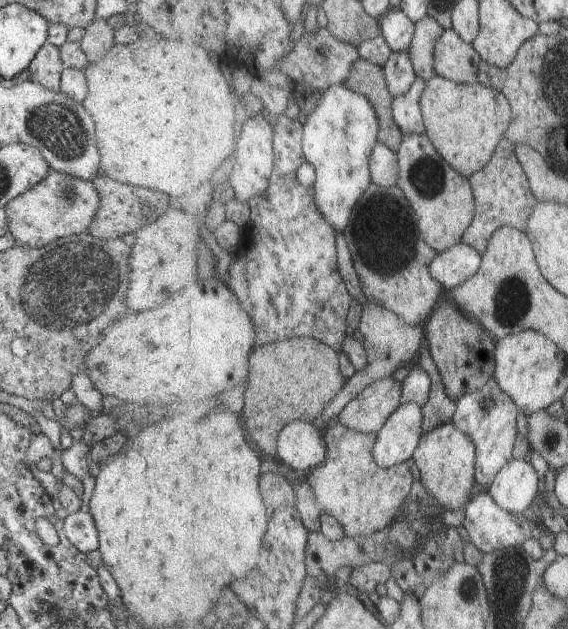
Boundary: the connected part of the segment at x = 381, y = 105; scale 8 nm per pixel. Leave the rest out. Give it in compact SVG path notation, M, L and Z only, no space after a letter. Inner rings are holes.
M361 58L353 69L351 77L346 84L353 91L362 93L371 99L375 105L379 119L381 119L381 135L379 142L390 145L395 151L401 151L401 143L405 143L405 135L397 135L397 120L394 117L393 109L396 97L388 82L386 66L382 66L373 61ZM395 129L395 133L391 133Z

